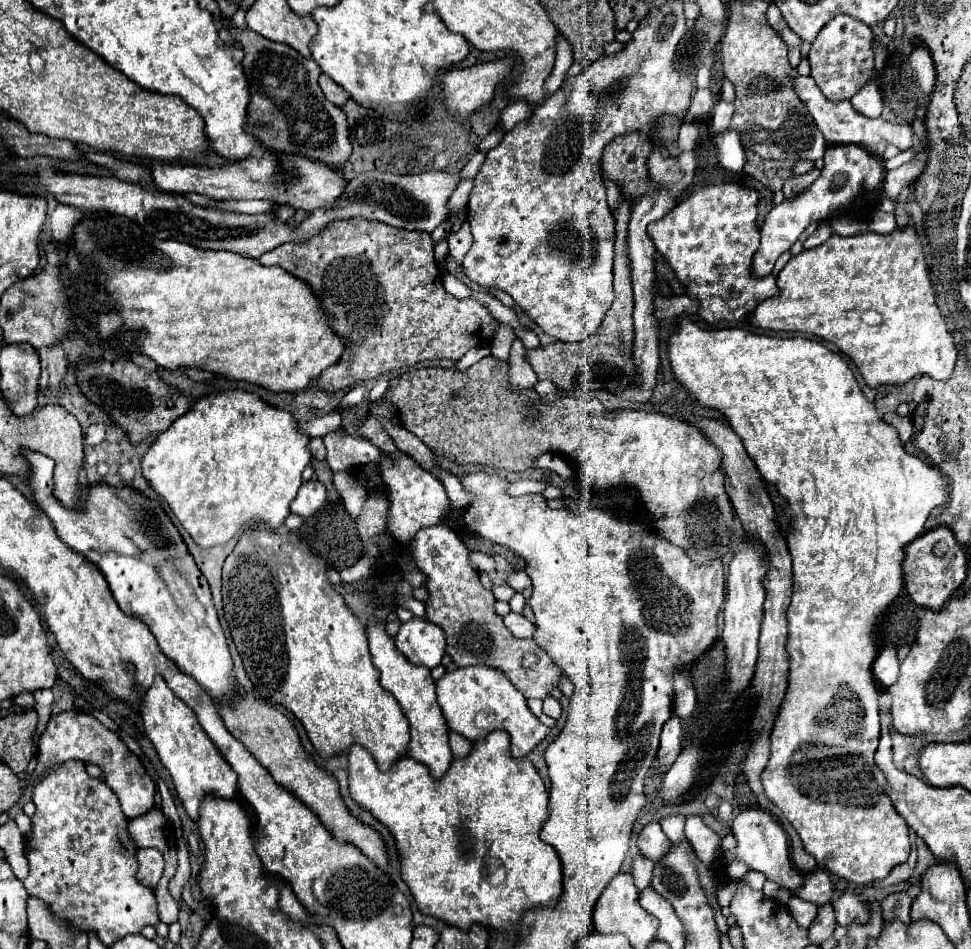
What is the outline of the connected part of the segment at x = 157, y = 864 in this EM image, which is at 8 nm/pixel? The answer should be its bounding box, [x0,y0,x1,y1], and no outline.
[137,848,163,890]

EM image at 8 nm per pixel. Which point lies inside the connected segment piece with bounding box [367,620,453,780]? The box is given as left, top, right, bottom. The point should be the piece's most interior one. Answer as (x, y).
(413, 687)

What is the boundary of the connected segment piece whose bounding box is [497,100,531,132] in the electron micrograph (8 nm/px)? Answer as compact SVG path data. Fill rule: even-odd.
M523 100L511 102L511 104L503 110L497 128L503 130L503 132L509 132L517 122L521 122L521 120L525 120L525 118L529 118L529 116L531 116L531 108L529 108Z

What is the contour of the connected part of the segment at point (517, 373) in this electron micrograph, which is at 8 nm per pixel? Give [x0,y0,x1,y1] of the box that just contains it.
[509,340,537,392]

